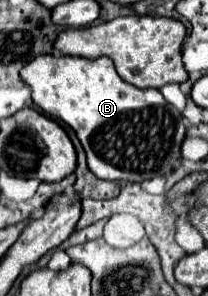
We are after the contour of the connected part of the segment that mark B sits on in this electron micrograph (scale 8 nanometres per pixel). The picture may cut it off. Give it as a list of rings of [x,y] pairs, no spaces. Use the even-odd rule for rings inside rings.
[[[39,55],[27,63],[27,67],[23,67],[21,79],[31,87],[33,103],[41,111],[67,123],[77,133],[87,153],[87,165],[99,179],[139,183],[157,175],[169,175],[181,161],[181,143],[185,139],[183,115],[171,103],[167,103],[157,89],[137,89],[123,81],[109,57],[91,61],[67,55]]]

